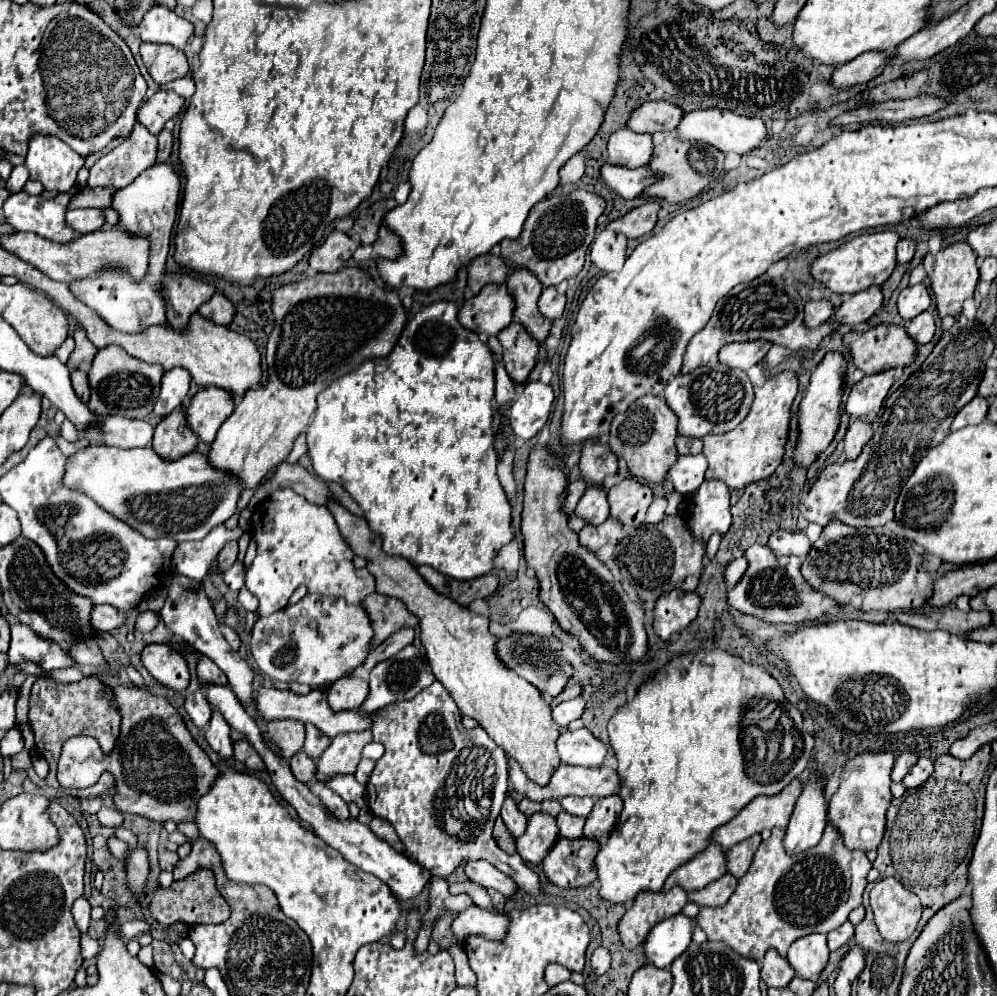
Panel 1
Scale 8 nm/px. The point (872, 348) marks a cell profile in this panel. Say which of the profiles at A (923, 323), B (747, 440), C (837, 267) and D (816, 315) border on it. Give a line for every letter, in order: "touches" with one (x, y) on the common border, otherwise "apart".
A: touches (910, 335)
B: apart
C: apart
D: apart

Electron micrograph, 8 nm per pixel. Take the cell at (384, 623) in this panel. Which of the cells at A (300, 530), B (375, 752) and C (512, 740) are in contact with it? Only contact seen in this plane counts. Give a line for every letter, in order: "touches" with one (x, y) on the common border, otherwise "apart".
A: touches (365, 596)
B: apart
C: touches (402, 602)

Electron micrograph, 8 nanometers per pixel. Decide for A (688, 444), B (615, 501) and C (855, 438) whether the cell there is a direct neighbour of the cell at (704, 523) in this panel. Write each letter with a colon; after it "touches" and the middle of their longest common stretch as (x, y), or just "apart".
A: apart
B: apart
C: apart

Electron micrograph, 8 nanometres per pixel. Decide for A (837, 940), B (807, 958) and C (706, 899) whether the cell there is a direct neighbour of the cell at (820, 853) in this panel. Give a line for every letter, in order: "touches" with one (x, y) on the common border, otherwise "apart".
A: touches (836, 927)
B: touches (801, 937)
C: touches (726, 901)

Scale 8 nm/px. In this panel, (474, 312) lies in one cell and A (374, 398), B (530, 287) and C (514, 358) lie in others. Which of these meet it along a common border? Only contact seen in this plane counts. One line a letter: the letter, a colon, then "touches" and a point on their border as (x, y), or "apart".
A: touches (466, 327)
B: touches (513, 300)
C: touches (505, 327)

